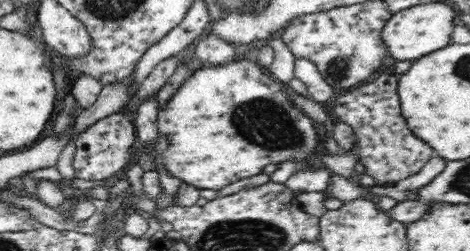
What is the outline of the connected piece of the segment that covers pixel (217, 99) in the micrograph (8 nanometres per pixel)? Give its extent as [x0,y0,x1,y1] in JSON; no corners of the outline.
[153,59,321,191]

